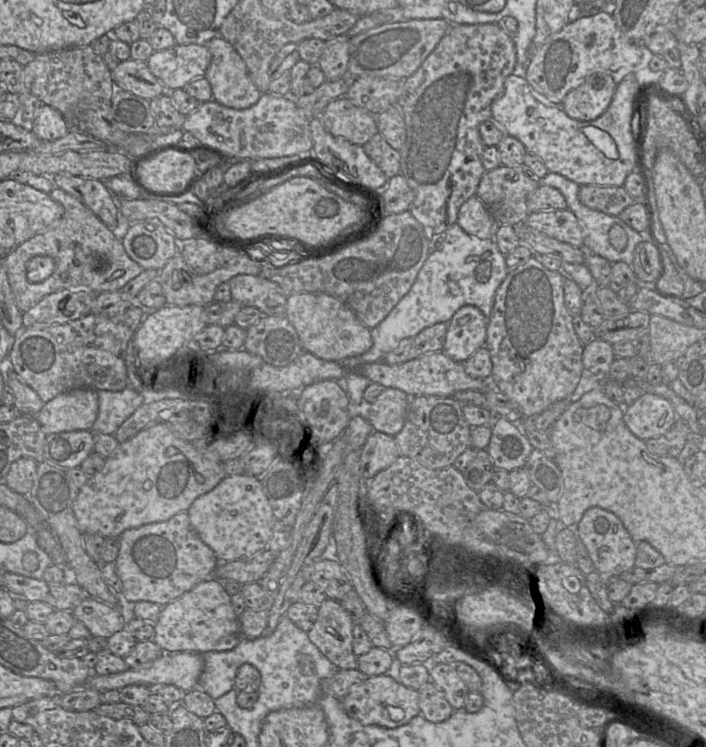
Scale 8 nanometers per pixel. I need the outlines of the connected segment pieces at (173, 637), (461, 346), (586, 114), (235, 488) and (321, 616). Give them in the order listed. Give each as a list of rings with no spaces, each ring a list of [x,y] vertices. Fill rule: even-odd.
[[[211,577],[162,607],[154,623],[153,641],[165,653],[223,652],[234,649],[243,638],[239,617],[236,615],[231,596],[222,581]]]
[[[473,305],[462,306],[448,322],[443,352],[457,362],[464,362],[485,346],[488,319]]]
[[[595,72],[582,84],[568,92],[561,108],[572,119],[592,121],[600,117],[609,107],[617,84],[612,72]]]
[[[249,474],[226,476],[211,491],[196,498],[187,510],[189,520],[200,537],[220,562],[250,558],[263,551],[272,537],[274,514],[260,480]]]
[[[327,598],[318,608],[318,619],[307,632],[310,641],[339,670],[356,669],[353,652],[354,621],[338,600]]]

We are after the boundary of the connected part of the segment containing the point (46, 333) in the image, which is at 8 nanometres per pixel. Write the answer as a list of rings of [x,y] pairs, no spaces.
[[[137,303],[113,317],[94,314],[43,329],[22,327],[8,354],[13,370],[44,403],[76,388],[122,391],[128,386],[125,352],[147,311]]]

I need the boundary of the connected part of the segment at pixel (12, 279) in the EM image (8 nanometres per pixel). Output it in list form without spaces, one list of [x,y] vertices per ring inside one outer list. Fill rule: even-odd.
[[[54,187],[50,196],[64,208],[64,214],[58,223],[51,229],[39,233],[23,242],[4,257],[8,280],[18,309],[24,313],[35,306],[47,295],[62,289],[70,291],[92,291],[94,293],[119,291],[130,280],[137,277],[144,270],[126,253],[122,242],[108,227],[77,198],[68,194],[59,187]],[[35,256],[49,256],[55,262],[55,270],[46,280],[31,283],[26,276],[26,266]]]

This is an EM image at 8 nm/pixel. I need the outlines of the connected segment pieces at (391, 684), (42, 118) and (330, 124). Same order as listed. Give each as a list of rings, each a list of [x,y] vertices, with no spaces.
[[[390,674],[370,676],[364,682],[354,685],[342,699],[342,705],[349,716],[362,724],[386,728],[403,726],[420,714],[419,690],[404,686]]]
[[[46,104],[38,109],[29,127],[42,141],[57,140],[70,132],[69,125],[63,115]]]
[[[346,96],[328,103],[319,117],[324,128],[333,136],[360,146],[378,132],[376,116],[355,106]]]

